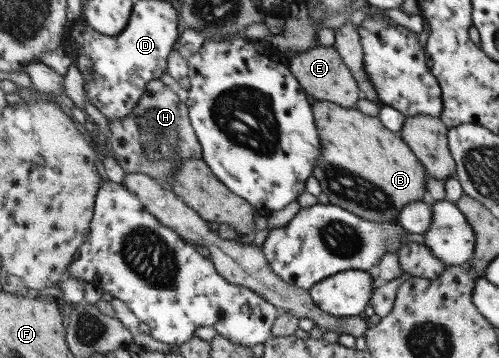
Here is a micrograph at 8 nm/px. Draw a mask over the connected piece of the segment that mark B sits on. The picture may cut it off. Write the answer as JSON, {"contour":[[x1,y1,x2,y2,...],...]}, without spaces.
{"contour":[[313,101,313,120,321,132,321,160,312,177,319,180,329,204,362,220,386,222,396,219,405,204,425,200,425,168,401,137,387,130,377,117,330,103]]}

